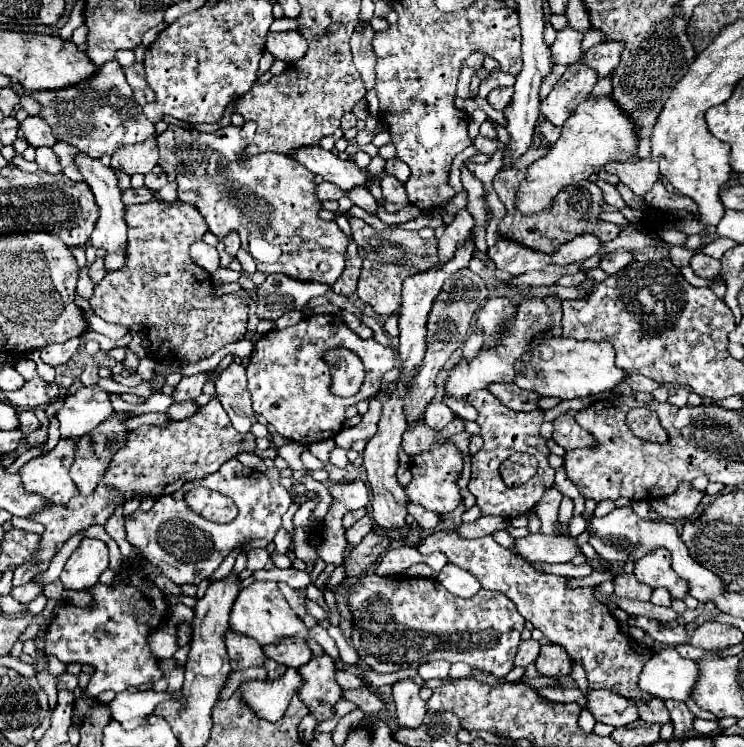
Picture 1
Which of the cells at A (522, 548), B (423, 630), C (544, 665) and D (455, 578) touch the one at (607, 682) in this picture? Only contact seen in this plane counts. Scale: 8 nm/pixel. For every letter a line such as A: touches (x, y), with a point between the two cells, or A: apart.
A: touches (521, 557)
B: touches (506, 597)
C: touches (560, 645)
D: touches (468, 571)

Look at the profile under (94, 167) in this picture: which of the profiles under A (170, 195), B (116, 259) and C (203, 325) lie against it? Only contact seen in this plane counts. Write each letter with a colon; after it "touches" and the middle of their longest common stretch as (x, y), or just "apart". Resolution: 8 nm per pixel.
A: apart
B: touches (116, 250)
C: touches (127, 227)

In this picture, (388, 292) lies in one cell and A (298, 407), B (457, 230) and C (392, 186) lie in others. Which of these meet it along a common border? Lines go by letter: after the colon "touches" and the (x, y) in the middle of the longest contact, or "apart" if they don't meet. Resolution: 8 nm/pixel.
A: apart
B: touches (437, 251)
C: apart

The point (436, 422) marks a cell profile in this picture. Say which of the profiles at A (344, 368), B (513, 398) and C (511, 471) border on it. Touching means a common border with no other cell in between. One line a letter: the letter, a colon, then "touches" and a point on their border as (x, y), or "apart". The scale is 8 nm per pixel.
A: apart
B: apart
C: apart

